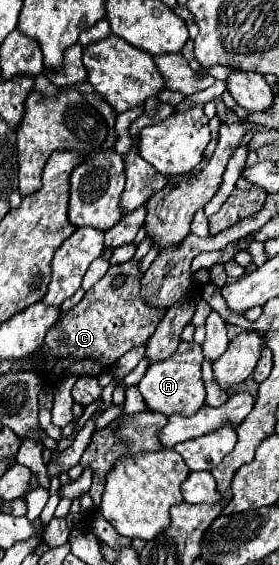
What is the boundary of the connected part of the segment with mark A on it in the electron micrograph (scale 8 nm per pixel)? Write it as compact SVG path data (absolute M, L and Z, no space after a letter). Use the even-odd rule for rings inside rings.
M190 341L190 343L180 343L176 353L162 361L162 363L152 363L146 371L146 375L142 377L138 389L148 405L150 411L158 411L162 415L194 415L202 405L204 405L204 383L202 383L202 349L198 343Z

